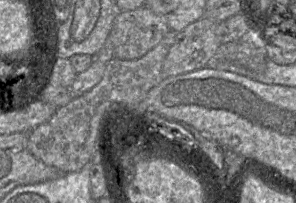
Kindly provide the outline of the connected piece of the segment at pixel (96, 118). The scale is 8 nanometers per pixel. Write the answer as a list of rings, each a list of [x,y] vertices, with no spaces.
[[[169,30],[158,45],[135,60],[113,58],[106,63],[100,82],[81,96],[59,107],[49,121],[37,126],[28,135],[26,149],[37,159],[60,173],[79,171],[95,158],[99,127],[105,113],[114,105],[135,107],[162,80],[162,65],[176,32]]]

